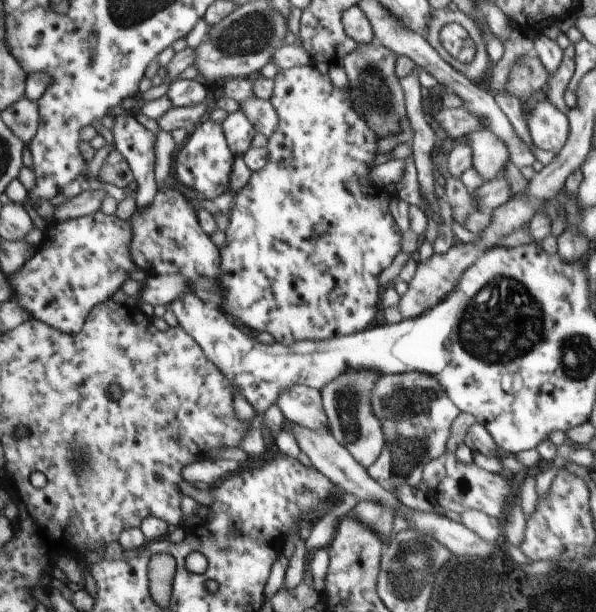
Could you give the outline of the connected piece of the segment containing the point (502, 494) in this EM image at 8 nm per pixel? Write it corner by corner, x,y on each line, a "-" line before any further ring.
445,450
441,457
425,465
422,481
427,486
427,499
453,513
479,510
502,520
506,516
507,499
511,495
511,486
505,479
506,476
485,471
475,464
459,463
455,457
456,455

